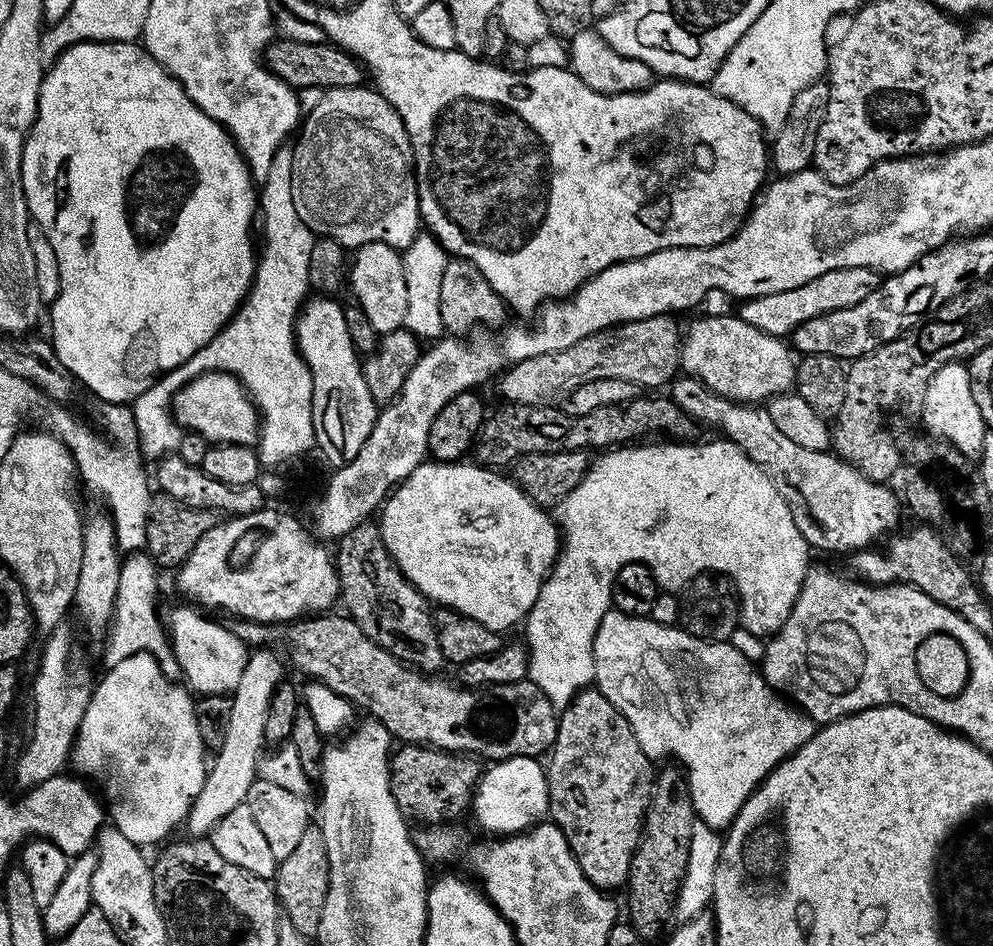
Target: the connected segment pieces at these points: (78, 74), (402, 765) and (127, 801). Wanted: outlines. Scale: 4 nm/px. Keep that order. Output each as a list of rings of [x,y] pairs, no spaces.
[[[94,41],[92,43],[75,44],[71,48],[65,49],[52,66],[45,71],[44,80],[40,84],[36,121],[32,123],[32,128],[28,131],[28,137],[24,140],[24,149],[22,150],[22,190],[28,203],[29,217],[44,231],[50,246],[54,246],[54,254],[58,258],[60,289],[58,290],[58,298],[50,305],[50,312],[52,312],[52,333],[50,333],[52,349],[58,354],[58,362],[62,362],[62,366],[66,366],[66,370],[71,376],[79,383],[81,380],[94,395],[98,396],[100,398],[99,401],[107,404],[127,405],[129,402],[136,400],[138,394],[142,394],[142,390],[149,388],[157,378],[178,366],[182,366],[182,362],[186,362],[194,354],[198,354],[198,350],[202,350],[202,346],[210,343],[240,309],[240,305],[244,303],[245,296],[252,288],[252,279],[256,277],[256,266],[258,263],[257,249],[256,252],[252,249],[252,219],[257,219],[258,216],[258,192],[255,187],[252,189],[252,183],[254,183],[254,177],[248,171],[248,162],[245,160],[244,153],[240,151],[236,141],[233,140],[232,133],[223,124],[219,124],[214,118],[207,116],[188,97],[182,85],[139,43]]]
[[[403,743],[399,748],[391,755],[389,776],[391,792],[405,817],[416,818],[420,820],[419,823],[427,825],[451,823],[471,807],[475,788],[482,775],[481,763],[477,759],[428,745]]]
[[[149,652],[123,658],[107,671],[94,684],[86,714],[82,714],[80,729],[76,731],[76,744],[70,757],[71,767],[76,767],[75,771],[91,781],[100,792],[104,791],[102,800],[107,815],[112,815],[111,823],[122,834],[126,834],[130,842],[147,846],[159,840],[167,841],[167,836],[179,824],[181,827],[187,821],[192,803],[198,798],[204,780],[208,777],[209,765],[204,764],[206,749],[202,734],[199,733],[197,701],[183,683],[164,676],[159,662]]]

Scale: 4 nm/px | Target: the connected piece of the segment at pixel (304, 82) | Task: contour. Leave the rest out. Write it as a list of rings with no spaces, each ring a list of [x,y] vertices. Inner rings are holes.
[[[273,39],[264,49],[264,66],[297,90],[314,88],[327,90],[330,88],[359,88],[365,83],[366,69],[355,56],[344,48],[331,42],[315,44],[312,40],[280,40]]]

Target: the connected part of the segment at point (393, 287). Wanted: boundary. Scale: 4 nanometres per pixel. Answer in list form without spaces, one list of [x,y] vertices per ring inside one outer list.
[[[370,242],[355,249],[354,259],[350,264],[350,284],[355,303],[362,306],[366,318],[370,318],[370,326],[381,334],[404,328],[406,318],[406,274],[404,258],[397,249],[382,242]]]

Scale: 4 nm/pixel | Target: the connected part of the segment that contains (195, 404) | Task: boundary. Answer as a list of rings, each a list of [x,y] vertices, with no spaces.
[[[203,372],[194,377],[172,399],[172,415],[181,429],[202,434],[212,444],[255,445],[262,431],[257,405],[231,372]]]

